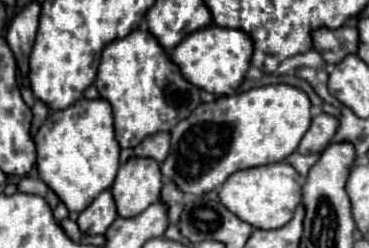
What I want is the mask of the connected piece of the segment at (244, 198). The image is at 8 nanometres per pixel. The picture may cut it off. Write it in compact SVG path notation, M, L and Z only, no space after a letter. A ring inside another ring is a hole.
M286 162L240 170L240 172L234 172L222 184L220 202L240 220L252 224L252 228L276 230L276 228L282 228L288 220L292 220L294 210L302 202L302 186L298 180L300 180L300 174Z

